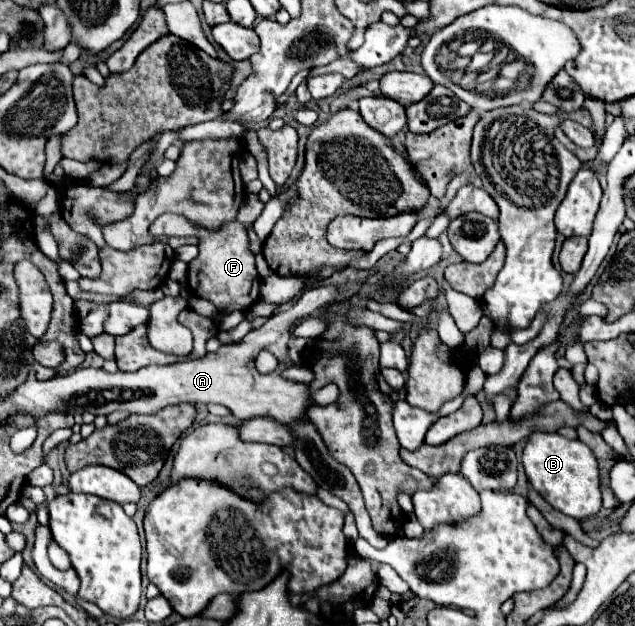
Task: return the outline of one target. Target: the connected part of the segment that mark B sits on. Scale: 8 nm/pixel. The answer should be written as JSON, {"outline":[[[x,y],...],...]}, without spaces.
{"outline":[[[536,432],[528,438],[522,464],[528,476],[530,486],[556,510],[576,520],[594,516],[602,508],[602,494],[600,494],[600,478],[598,478],[598,464],[580,440],[566,440],[560,434],[546,434]]]}

